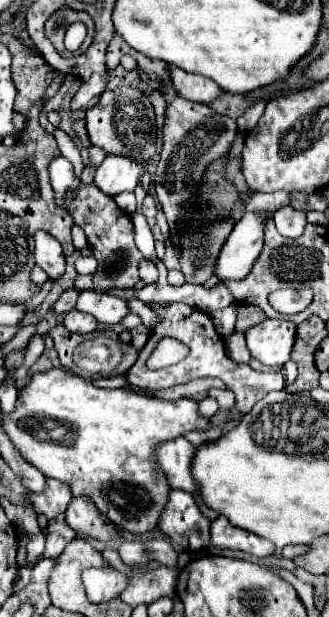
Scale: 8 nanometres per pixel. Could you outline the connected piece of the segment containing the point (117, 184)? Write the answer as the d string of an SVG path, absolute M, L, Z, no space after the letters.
M108 154L104 162L96 168L94 184L104 190L104 194L120 194L134 190L140 180L140 164L126 154Z

